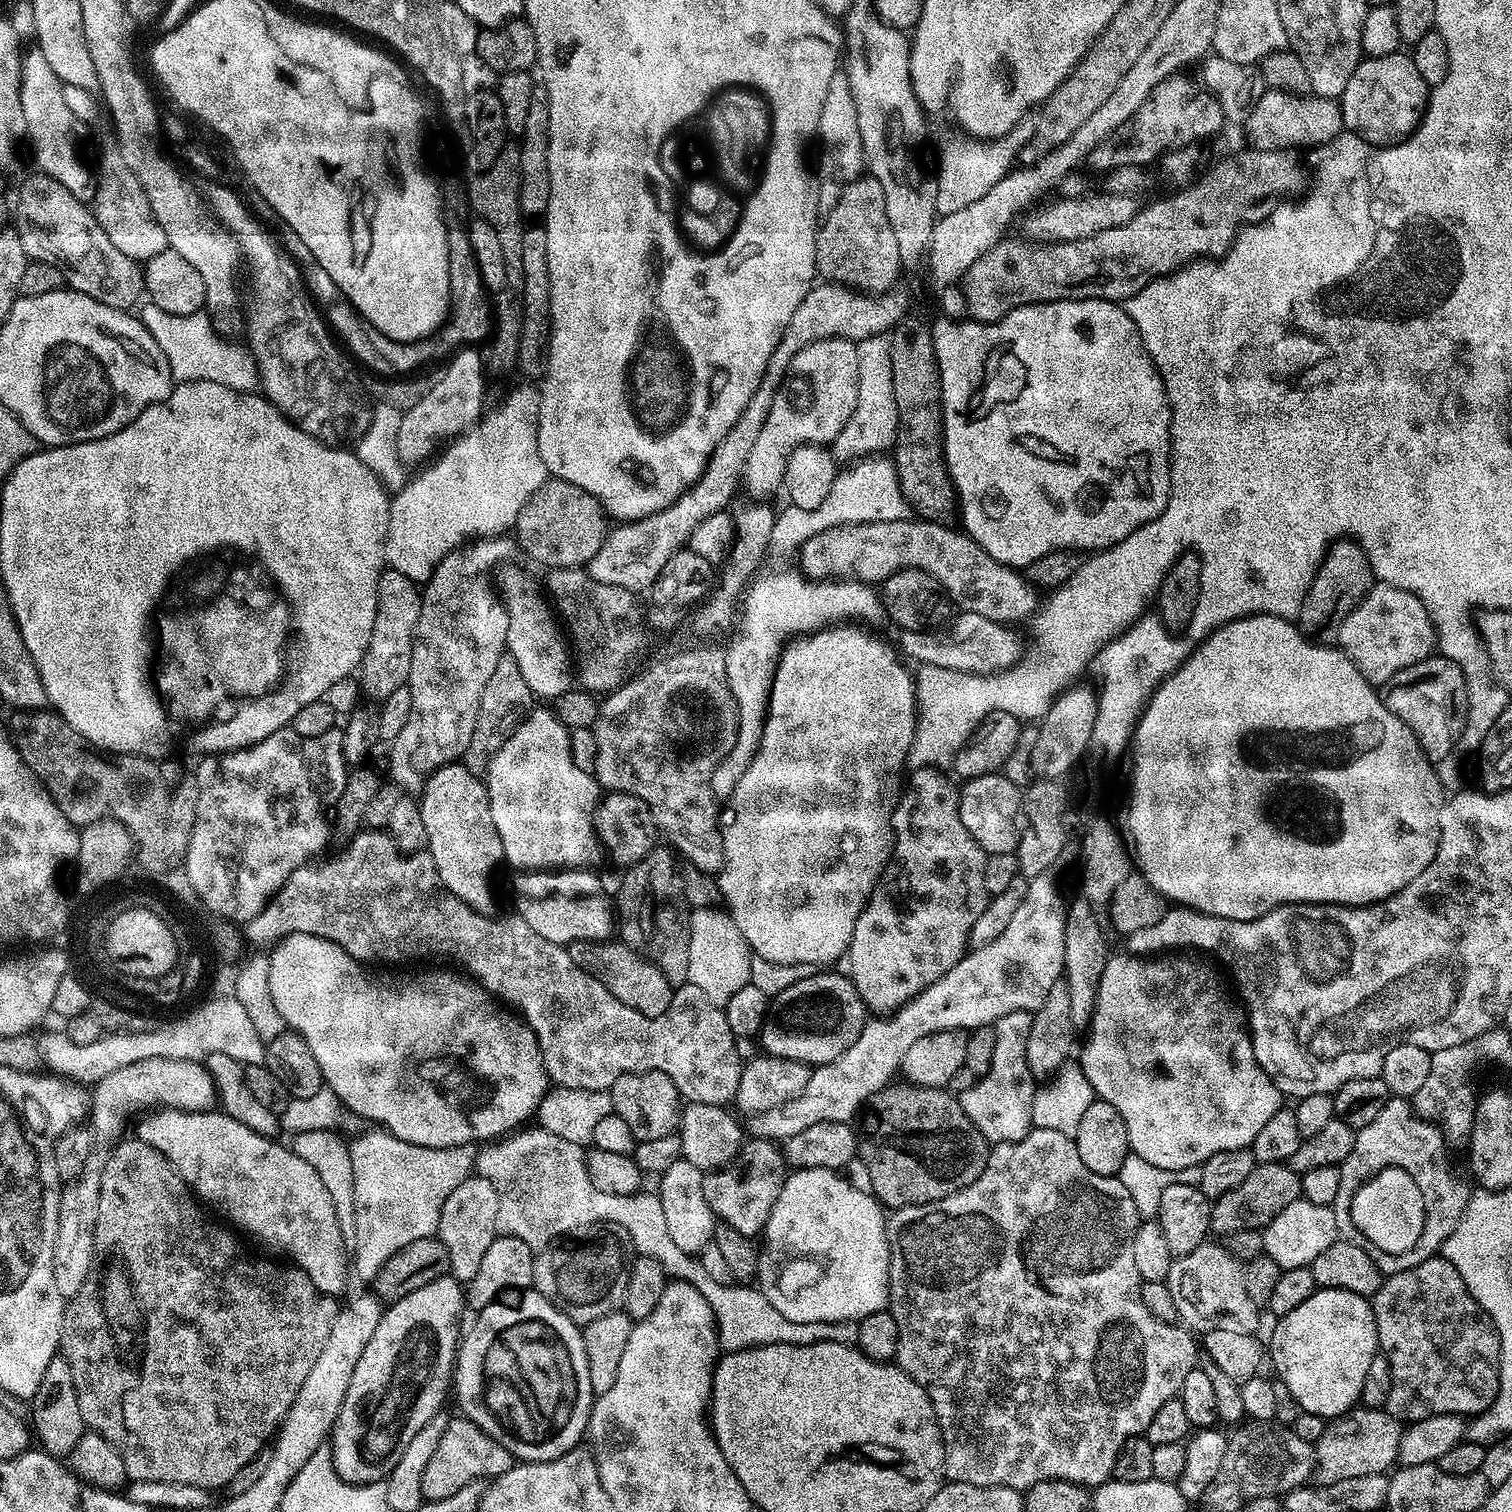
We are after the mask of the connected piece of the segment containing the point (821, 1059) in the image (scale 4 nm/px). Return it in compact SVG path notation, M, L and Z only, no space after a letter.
M816 970L812 976L794 982L792 986L787 986L786 990L771 997L758 1033L758 1041L760 1040L761 1046L764 1047L761 1049L767 1055L788 1058L809 1066L819 1066L834 1062L838 1054L854 1046L866 1023L866 1009L851 979L847 975L839 976L838 973L830 971L834 970Z

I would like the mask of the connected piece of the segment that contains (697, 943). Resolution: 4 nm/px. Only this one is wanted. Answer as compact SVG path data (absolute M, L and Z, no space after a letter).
M692 908L690 912L690 950L688 961L688 983L698 986L702 994L712 1004L723 1006L749 984L751 978L751 960L754 953L749 948L746 938L742 938L742 930L732 921L727 911L720 908Z

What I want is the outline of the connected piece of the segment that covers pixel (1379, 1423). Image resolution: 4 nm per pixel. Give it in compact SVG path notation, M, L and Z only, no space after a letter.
M1357 1406L1343 1418L1333 1419L1314 1443L1315 1479L1329 1484L1340 1482L1342 1478L1387 1473L1397 1461L1401 1431L1401 1421L1379 1408Z

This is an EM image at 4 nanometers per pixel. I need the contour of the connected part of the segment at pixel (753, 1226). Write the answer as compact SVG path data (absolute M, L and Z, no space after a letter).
M748 1138L727 1168L710 1172L704 1178L706 1202L721 1224L728 1224L738 1234L749 1238L763 1233L770 1210L786 1179L786 1160L773 1141Z

